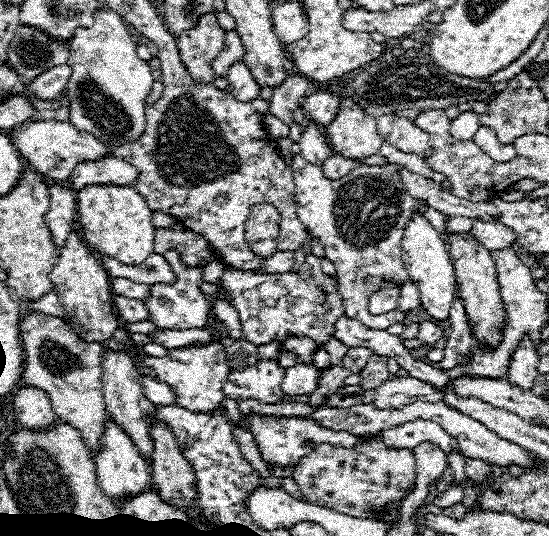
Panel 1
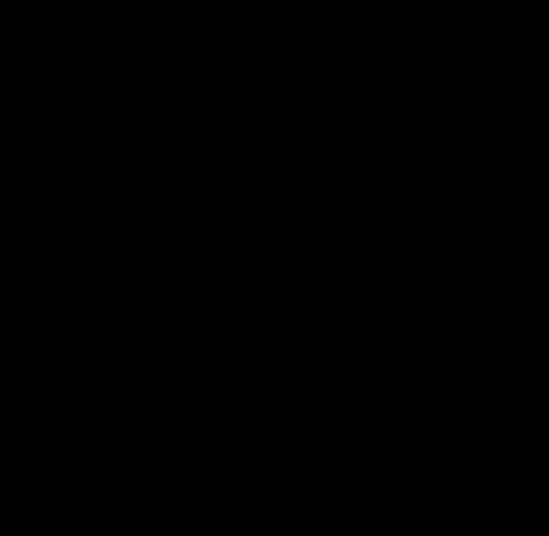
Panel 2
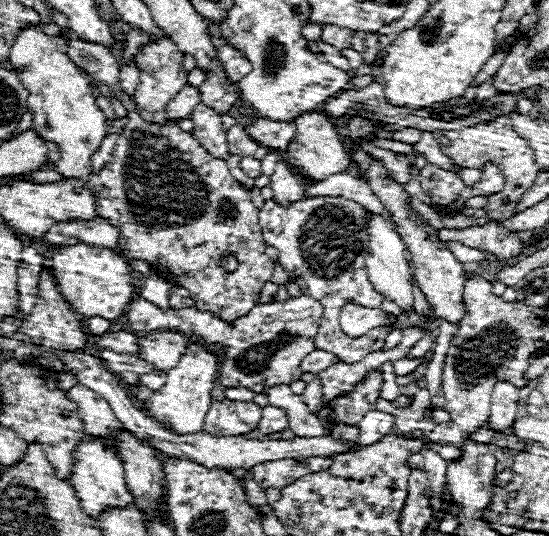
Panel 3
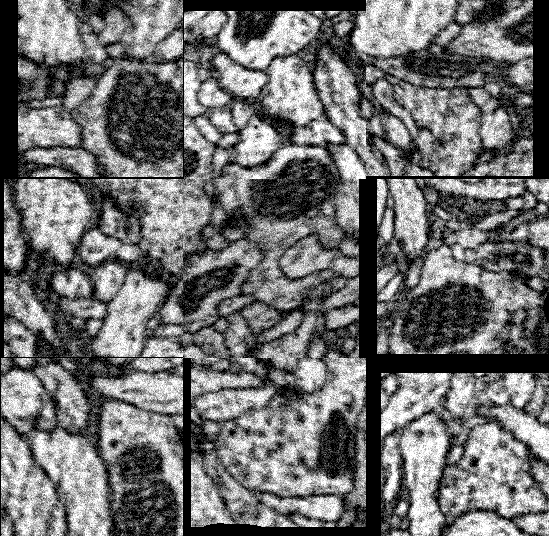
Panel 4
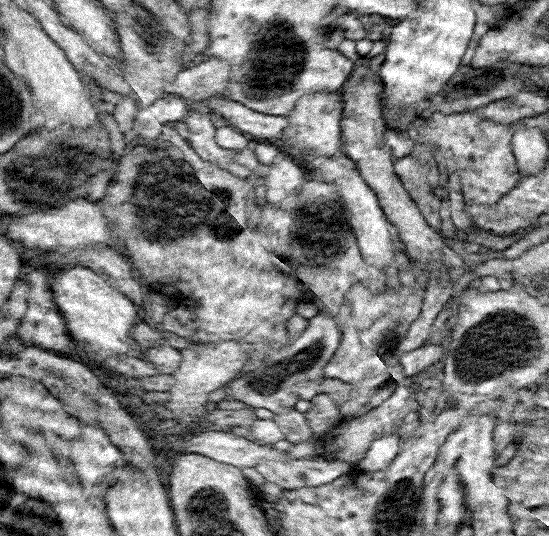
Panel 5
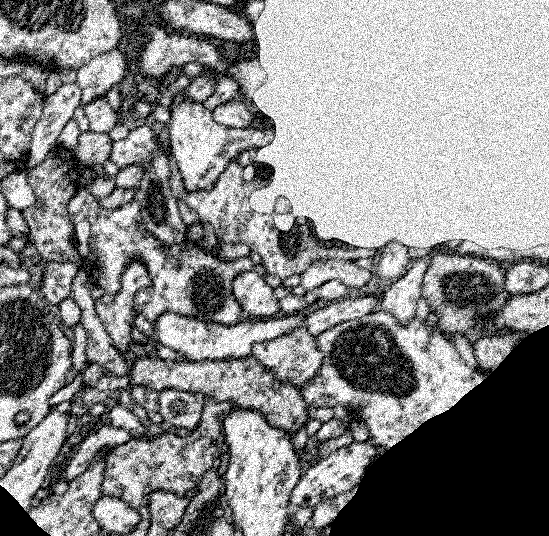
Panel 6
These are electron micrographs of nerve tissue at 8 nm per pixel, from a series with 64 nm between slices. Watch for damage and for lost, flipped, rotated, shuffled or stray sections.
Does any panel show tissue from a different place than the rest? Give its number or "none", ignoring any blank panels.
none

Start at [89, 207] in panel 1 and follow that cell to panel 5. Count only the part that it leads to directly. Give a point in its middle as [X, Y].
[98, 317]

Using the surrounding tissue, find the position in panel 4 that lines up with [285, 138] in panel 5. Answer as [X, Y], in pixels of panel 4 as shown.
[262, 97]

